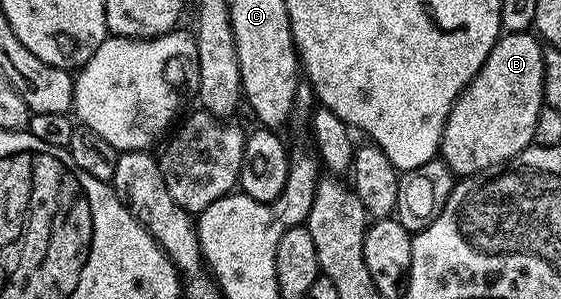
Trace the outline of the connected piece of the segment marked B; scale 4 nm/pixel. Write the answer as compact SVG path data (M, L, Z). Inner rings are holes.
M535 32L504 33L494 43L486 63L474 75L471 85L467 85L463 93L454 103L450 115L446 119L446 127L442 131L439 156L456 175L480 175L483 169L507 166L523 149L533 144L535 123L544 104L542 89L542 55L545 46Z

